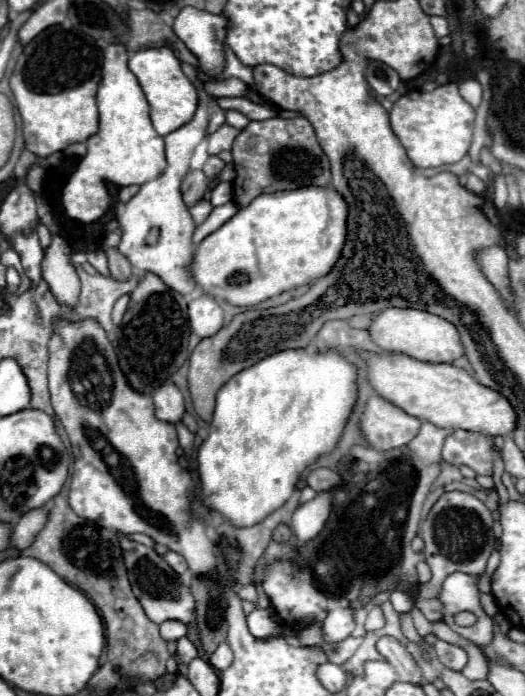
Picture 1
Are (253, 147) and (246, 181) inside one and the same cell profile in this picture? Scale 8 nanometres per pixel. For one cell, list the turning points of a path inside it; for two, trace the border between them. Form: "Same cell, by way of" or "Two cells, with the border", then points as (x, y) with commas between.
Same cell, by way of (260, 167)

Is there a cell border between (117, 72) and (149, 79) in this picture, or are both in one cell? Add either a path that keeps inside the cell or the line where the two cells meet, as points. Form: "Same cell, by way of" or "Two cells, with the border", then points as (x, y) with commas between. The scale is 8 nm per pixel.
Two cells, with the border (129, 54), (128, 67), (139, 81), (141, 90), (145, 93), (145, 98), (150, 106), (149, 116), (151, 124), (153, 124), (157, 134), (164, 137)

